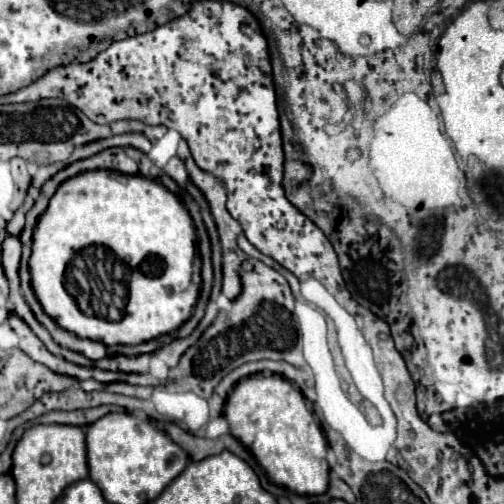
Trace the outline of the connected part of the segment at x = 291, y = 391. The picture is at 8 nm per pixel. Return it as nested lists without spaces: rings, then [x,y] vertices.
[[[254,374],[242,378],[226,402],[230,432],[250,448],[272,484],[296,494],[322,494],[328,488],[326,438],[318,418],[308,410],[300,388],[280,374]]]

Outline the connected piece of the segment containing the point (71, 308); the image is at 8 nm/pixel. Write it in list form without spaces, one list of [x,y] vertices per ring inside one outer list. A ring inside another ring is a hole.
[[[92,170],[92,172],[82,172],[76,174],[74,178],[68,178],[68,182],[62,182],[54,196],[48,202],[46,212],[40,216],[40,222],[36,224],[34,238],[32,238],[32,256],[30,256],[30,278],[32,278],[32,290],[42,304],[44,312],[64,330],[74,332],[80,338],[90,338],[98,340],[106,346],[116,346],[116,344],[144,344],[148,340],[166,336],[176,332],[192,314],[192,308],[198,300],[200,292],[200,254],[196,248],[196,232],[194,232],[194,222],[184,208],[184,204],[170,192],[166,190],[160,182],[152,182],[152,178],[144,178],[140,174],[126,176],[126,174],[116,174],[110,170]],[[114,310],[120,312],[118,318],[114,318]]]

